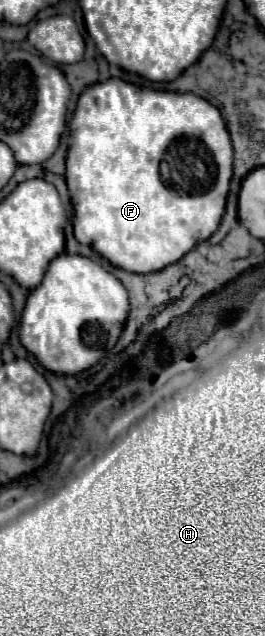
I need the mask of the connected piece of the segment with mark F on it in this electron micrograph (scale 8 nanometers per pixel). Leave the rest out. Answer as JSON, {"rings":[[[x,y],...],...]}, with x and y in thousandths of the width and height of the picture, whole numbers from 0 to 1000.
{"rings":[[[419,123],[321,138],[298,151],[260,201],[268,226],[253,236],[245,280],[283,327],[283,374],[306,384],[358,390],[419,415],[479,428],[592,428],[683,409],[826,358],[879,274],[879,230],[834,176],[804,164],[736,148],[592,145]]]}

